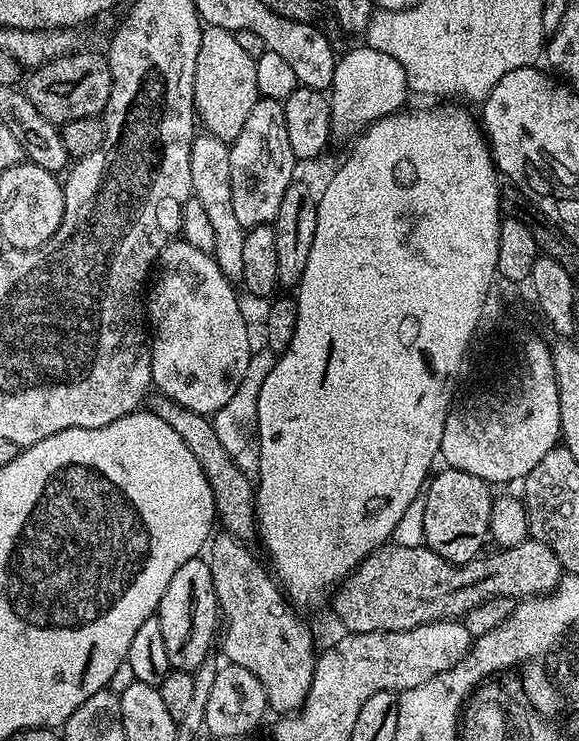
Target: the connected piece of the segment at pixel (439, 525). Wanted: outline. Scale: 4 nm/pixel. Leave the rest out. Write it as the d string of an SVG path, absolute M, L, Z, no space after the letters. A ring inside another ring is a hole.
M445 467L443 471L437 471L429 479L423 493L426 514L422 514L422 540L430 550L434 550L434 554L452 564L465 564L477 559L485 551L484 543L489 543L488 527L494 493L486 481L474 478L474 474L466 474L466 470Z

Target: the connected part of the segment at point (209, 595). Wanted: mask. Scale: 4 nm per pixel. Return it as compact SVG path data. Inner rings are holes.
M197 558L178 566L166 594L162 594L158 615L169 665L177 672L195 673L209 659L208 651L214 648L218 636L218 605L207 559Z

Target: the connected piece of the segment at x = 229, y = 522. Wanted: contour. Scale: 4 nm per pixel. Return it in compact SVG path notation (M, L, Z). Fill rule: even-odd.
M149 395L146 404L158 418L162 418L162 422L166 422L166 426L170 426L170 430L178 434L178 438L182 438L182 442L186 442L186 446L190 446L190 454L198 458L198 466L202 466L210 482L210 490L216 503L216 515L219 523L224 523L223 531L227 535L238 537L242 542L251 541L251 536L253 539L258 532L254 484L251 479L248 481L247 474L236 465L239 463L234 457L226 454L222 442L218 442L218 434L214 434L211 419L194 410L186 410L186 406L178 406L178 402L174 402L169 396Z

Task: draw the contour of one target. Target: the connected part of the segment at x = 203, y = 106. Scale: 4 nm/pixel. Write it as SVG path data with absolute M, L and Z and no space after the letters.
M205 27L202 46L198 46L198 66L194 70L194 102L203 131L219 140L236 140L259 96L256 57L238 46L236 33Z

